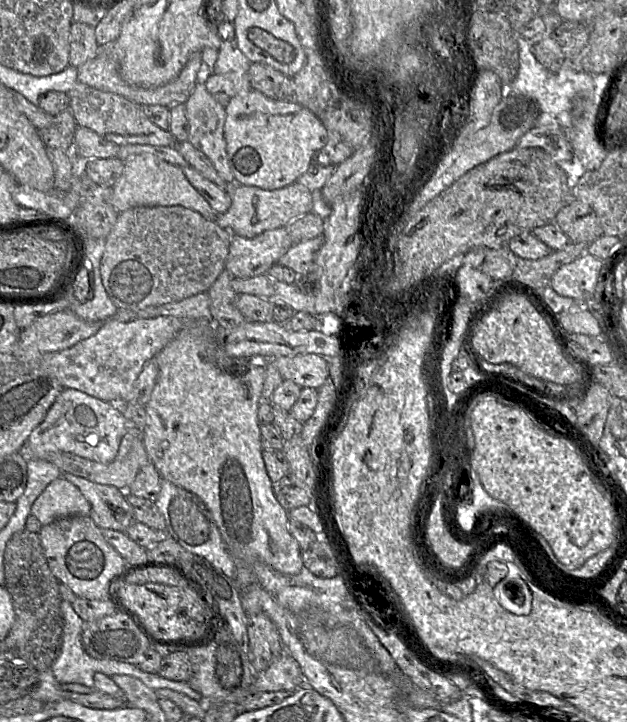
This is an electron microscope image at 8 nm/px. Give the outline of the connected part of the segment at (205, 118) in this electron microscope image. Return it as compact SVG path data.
M203 81L196 83L185 105L186 116L189 121L188 141L211 160L216 171L226 183L236 183L230 167L224 137L224 125L226 120L225 107L209 93Z

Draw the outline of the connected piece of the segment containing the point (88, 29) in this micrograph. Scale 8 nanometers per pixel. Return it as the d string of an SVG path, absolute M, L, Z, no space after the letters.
M72 22L70 27L69 65L80 67L99 53L95 27Z

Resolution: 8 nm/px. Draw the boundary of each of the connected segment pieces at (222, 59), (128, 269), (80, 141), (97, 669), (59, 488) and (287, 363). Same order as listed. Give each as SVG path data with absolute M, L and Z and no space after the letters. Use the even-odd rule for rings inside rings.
M221 23L218 26L218 32L223 42L218 49L218 58L214 65L213 73L247 72L251 62L238 47L233 23Z
M139 206L121 212L105 238L100 273L118 309L143 309L207 291L225 269L232 233L183 206Z
M77 126L74 134L79 156L85 159L116 158L120 145L98 135L95 131Z
M62 600L60 604L60 610L63 618L62 644L60 653L50 668L58 683L78 683L86 687L93 688L93 678L96 673L103 673L109 677L113 675L128 675L139 679L142 683L144 683L148 688L152 690L167 688L182 693L197 702L205 702L202 695L192 689L188 682L172 681L157 674L146 673L140 670L137 665L115 660L98 660L92 658L84 651L82 646L82 631L84 621L77 615L72 607L72 603L66 600Z
M61 476L51 481L36 498L31 514L43 526L67 516L89 516L90 510L90 503L81 491Z
M309 353L296 356L279 356L271 361L283 380L292 380L302 388L322 386L329 377L326 356Z

